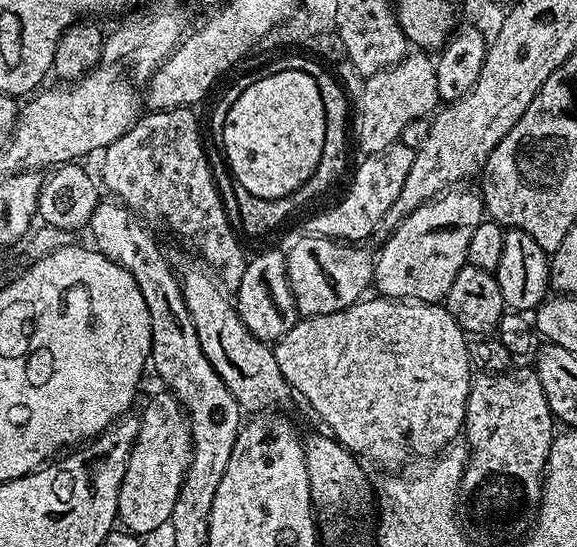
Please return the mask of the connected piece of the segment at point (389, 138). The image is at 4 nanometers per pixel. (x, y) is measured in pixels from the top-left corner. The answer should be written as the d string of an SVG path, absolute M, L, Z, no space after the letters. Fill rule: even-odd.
M409 52L398 64L367 75L363 82L360 99L354 102L354 146L364 156L390 148L400 140L402 128L410 120L428 118L441 105L436 64L424 52Z

